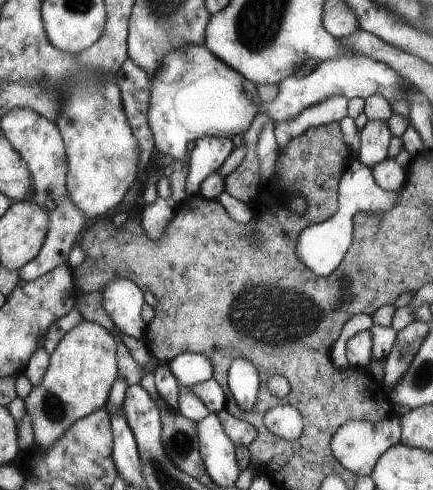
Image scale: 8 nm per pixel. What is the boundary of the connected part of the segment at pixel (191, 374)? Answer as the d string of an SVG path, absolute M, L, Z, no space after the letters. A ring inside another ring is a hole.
M187 352L175 356L168 366L178 383L189 387L211 380L214 376L214 362L210 356L200 353Z

